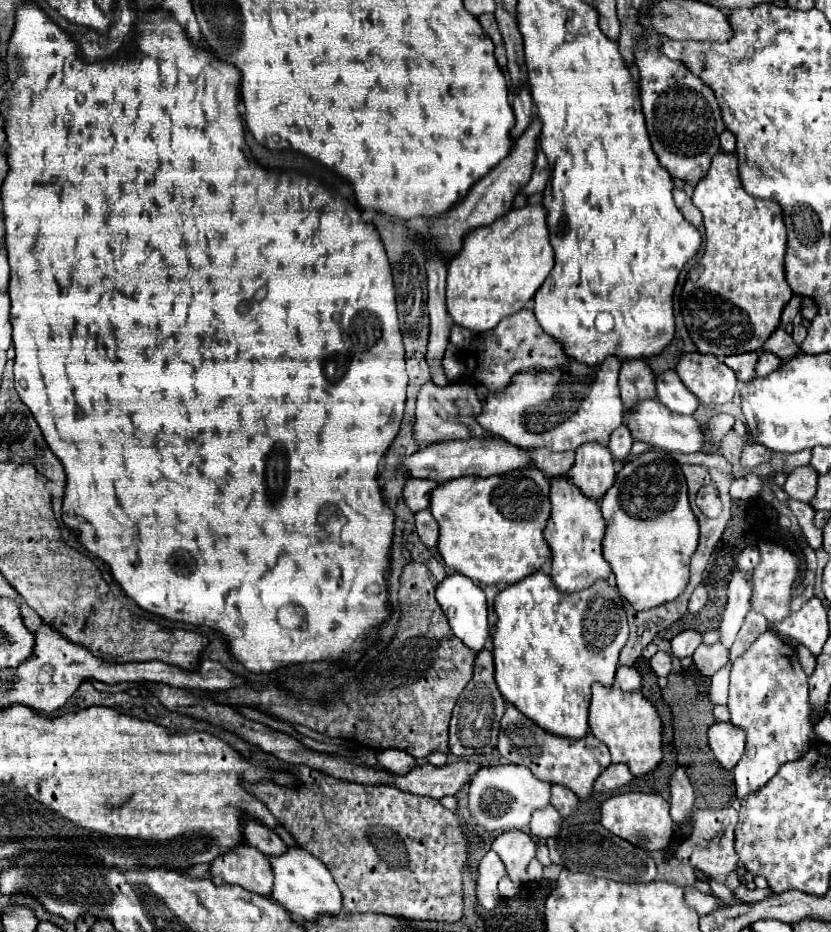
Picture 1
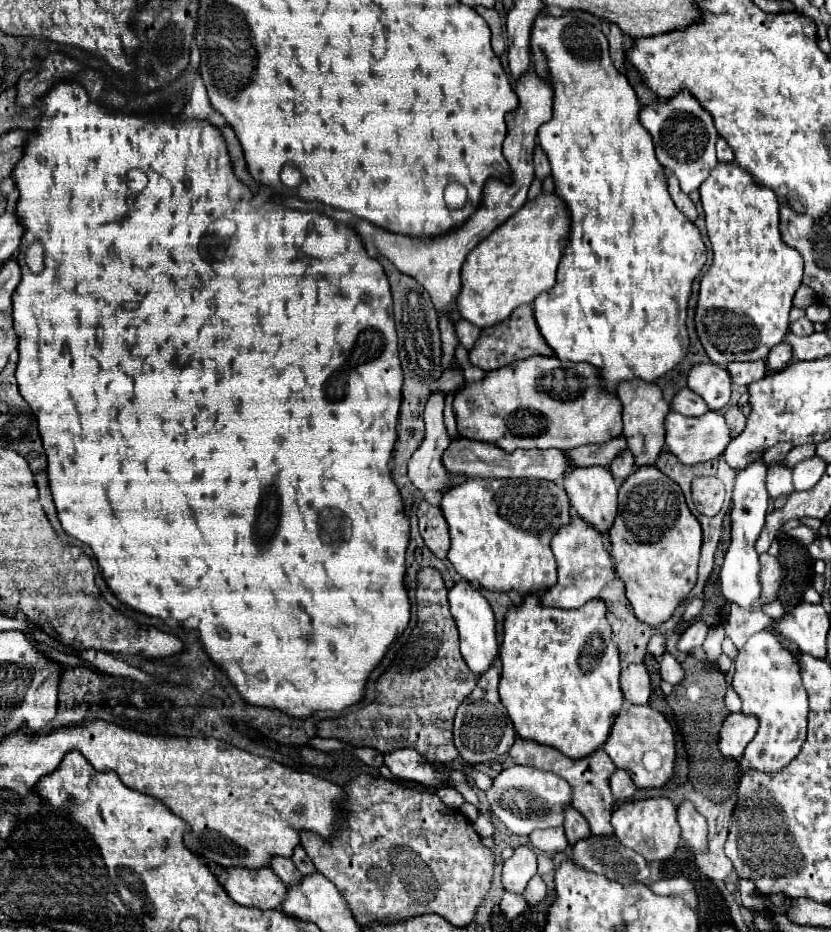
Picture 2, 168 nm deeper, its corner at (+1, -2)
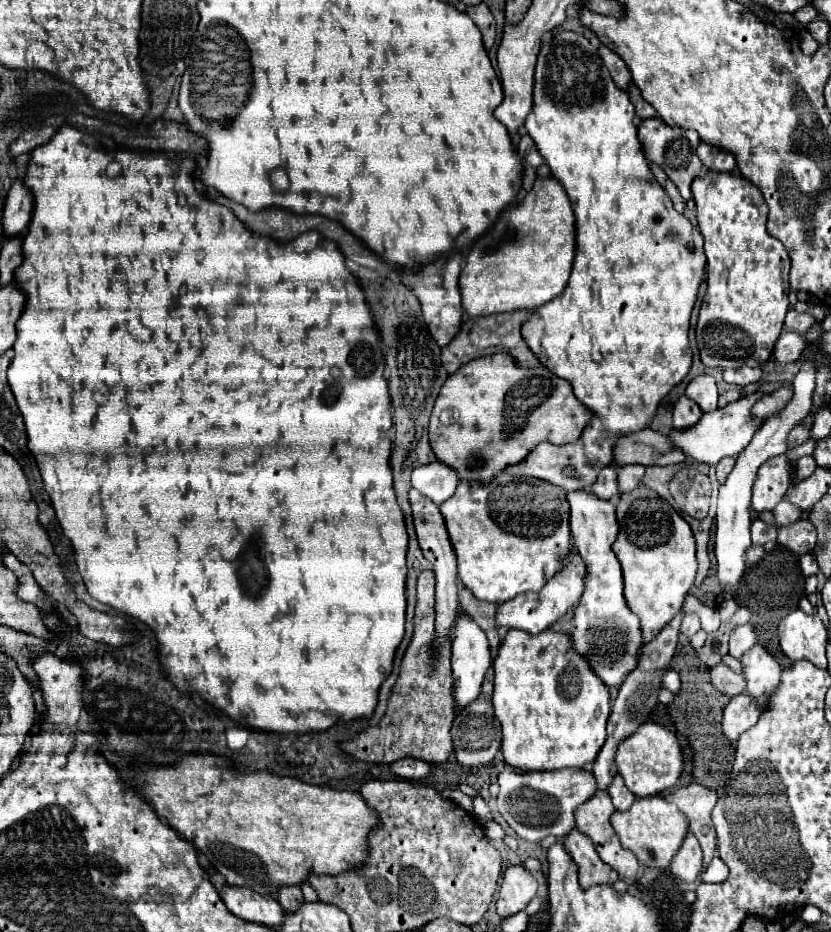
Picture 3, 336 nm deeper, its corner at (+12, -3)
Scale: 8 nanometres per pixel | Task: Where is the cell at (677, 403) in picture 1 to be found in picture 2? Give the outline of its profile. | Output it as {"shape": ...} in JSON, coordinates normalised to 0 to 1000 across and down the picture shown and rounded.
{"shape":[[[823,415],[809,426],[806,439],[818,445],[826,445],[826,447],[840,447],[852,441],[852,435],[845,430],[845,426],[840,426],[828,415]]]}

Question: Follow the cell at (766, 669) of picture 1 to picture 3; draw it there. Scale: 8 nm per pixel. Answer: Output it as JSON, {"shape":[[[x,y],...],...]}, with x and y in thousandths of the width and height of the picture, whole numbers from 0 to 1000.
{"shape":[[[909,693],[899,702],[894,702],[892,710],[897,715],[894,725],[899,730],[899,745],[911,747],[916,755],[921,755],[923,747],[918,747],[918,742],[925,745],[935,738],[940,727],[940,715],[918,693]]]}

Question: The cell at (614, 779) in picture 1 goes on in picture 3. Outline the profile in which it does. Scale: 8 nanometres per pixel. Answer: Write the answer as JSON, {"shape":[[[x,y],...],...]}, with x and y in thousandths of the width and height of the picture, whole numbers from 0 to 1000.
{"shape":[[[745,830],[738,835],[738,839],[733,843],[733,854],[735,854],[742,869],[757,869],[757,865],[764,858],[764,854],[755,848],[755,843],[750,841],[750,835]]]}

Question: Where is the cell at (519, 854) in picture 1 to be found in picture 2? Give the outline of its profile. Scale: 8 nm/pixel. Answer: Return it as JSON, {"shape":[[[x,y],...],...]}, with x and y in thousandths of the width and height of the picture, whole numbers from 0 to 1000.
{"shape":[[[635,907],[619,909],[619,917],[604,930],[604,950],[616,958],[631,958],[638,941],[645,939],[645,917]]]}

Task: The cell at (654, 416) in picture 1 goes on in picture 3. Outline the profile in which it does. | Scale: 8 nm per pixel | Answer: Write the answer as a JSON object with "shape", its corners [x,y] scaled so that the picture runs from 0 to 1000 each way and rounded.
{"shape":[[[909,421],[901,425],[892,425],[889,429],[875,433],[872,438],[865,438],[860,442],[851,442],[846,444],[846,448],[829,461],[815,461],[807,466],[810,474],[815,481],[819,481],[829,491],[834,491],[841,498],[863,498],[865,494],[870,494],[872,489],[882,489],[887,491],[889,485],[904,474],[904,470],[909,468],[909,464],[913,461],[913,457],[918,455],[918,451],[906,448],[904,444],[904,436],[918,427],[923,421]]]}

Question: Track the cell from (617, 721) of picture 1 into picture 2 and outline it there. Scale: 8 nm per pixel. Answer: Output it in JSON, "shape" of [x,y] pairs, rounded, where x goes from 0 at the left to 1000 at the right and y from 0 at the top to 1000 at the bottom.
{"shape":[[[758,756],[739,767],[734,789],[724,802],[744,825],[758,829],[765,844],[797,844],[811,829],[811,786],[801,769],[782,756]]]}

